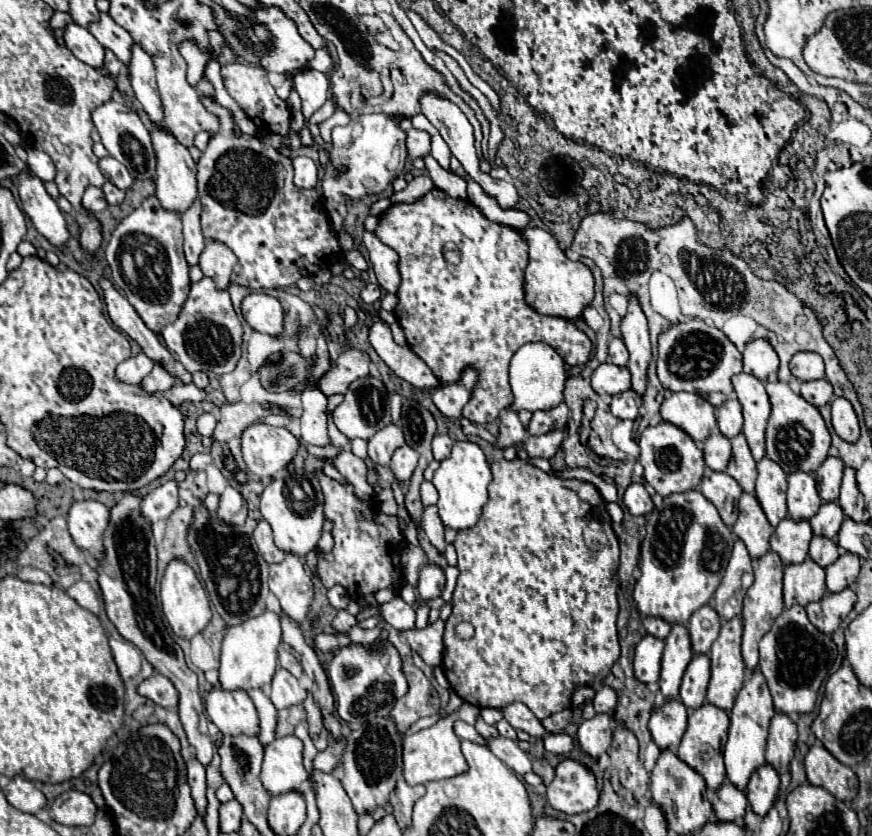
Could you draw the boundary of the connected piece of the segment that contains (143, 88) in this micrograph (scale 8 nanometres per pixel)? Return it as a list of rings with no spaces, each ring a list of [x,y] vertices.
[[[134,43],[130,49],[130,63],[128,63],[128,73],[132,81],[134,95],[138,103],[142,105],[142,111],[150,119],[150,123],[164,127],[162,125],[162,105],[160,105],[160,93],[156,89],[154,81],[154,63],[152,57],[138,45]]]

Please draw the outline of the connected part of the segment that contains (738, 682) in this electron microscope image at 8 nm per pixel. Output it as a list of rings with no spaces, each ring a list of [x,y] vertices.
[[[732,617],[728,621],[722,621],[720,635],[710,649],[712,677],[710,677],[706,699],[724,711],[732,709],[736,693],[744,683],[746,665],[740,651],[742,625],[744,625],[742,617]]]

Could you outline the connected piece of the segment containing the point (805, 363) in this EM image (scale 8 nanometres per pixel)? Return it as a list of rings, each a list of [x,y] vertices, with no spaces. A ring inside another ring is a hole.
[[[798,351],[790,361],[790,371],[794,377],[802,381],[812,381],[824,377],[824,361],[818,353],[812,351]]]

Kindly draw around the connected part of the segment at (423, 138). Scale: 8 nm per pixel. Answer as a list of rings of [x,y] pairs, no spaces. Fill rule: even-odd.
[[[402,125],[402,129],[408,133],[406,147],[408,147],[410,159],[418,159],[430,153],[430,135],[426,131],[418,131],[412,125]]]

